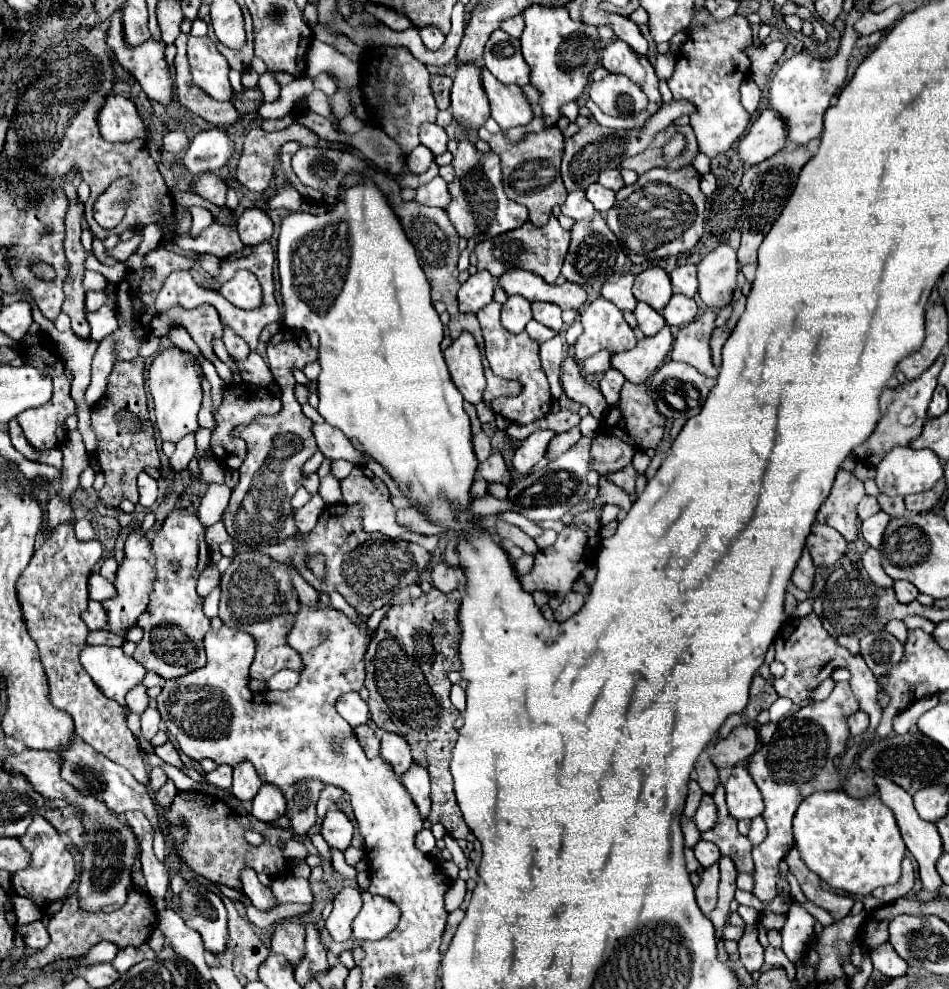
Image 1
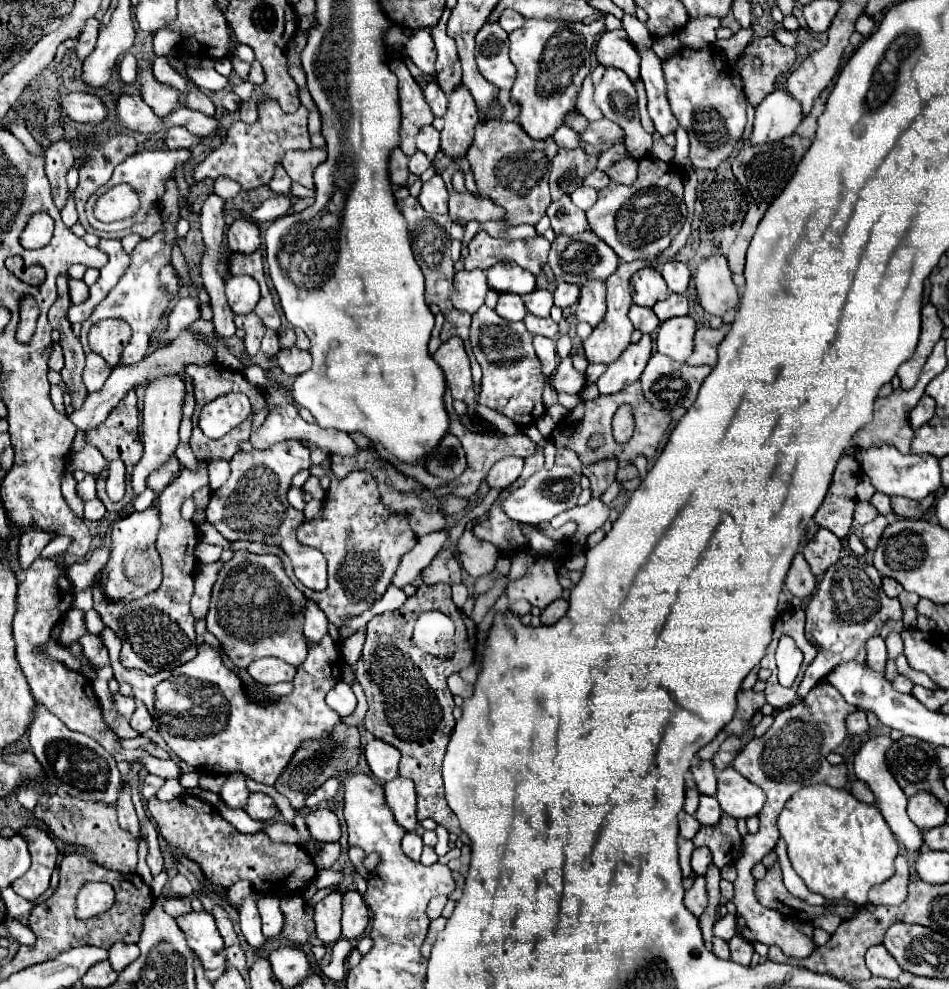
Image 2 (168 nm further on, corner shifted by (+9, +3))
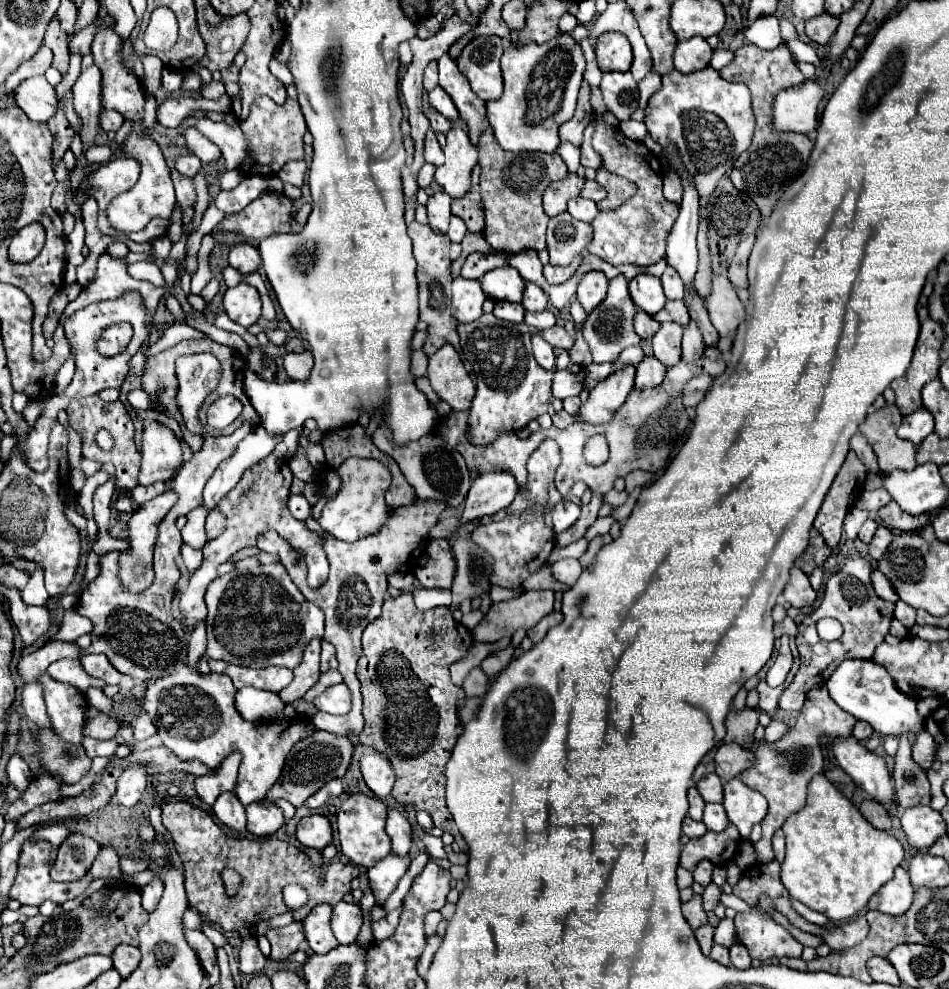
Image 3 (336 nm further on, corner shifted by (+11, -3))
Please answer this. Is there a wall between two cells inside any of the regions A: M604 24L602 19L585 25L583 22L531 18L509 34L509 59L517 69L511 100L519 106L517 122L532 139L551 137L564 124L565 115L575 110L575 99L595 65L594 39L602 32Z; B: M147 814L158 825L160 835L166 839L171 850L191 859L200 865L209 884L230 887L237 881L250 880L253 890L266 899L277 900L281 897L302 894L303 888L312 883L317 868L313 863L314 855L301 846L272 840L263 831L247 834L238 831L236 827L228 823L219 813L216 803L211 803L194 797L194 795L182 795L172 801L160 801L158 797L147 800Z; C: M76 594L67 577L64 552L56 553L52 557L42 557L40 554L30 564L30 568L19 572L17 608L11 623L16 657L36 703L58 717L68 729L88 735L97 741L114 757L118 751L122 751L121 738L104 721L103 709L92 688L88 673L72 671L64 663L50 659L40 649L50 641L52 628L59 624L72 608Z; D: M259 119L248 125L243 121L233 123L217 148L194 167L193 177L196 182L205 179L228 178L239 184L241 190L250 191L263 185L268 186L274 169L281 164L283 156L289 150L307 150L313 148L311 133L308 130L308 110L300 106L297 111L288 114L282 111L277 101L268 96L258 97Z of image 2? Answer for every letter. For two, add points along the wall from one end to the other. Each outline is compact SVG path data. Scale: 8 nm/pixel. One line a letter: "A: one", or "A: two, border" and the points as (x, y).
A: one
B: one
C: one
D: one

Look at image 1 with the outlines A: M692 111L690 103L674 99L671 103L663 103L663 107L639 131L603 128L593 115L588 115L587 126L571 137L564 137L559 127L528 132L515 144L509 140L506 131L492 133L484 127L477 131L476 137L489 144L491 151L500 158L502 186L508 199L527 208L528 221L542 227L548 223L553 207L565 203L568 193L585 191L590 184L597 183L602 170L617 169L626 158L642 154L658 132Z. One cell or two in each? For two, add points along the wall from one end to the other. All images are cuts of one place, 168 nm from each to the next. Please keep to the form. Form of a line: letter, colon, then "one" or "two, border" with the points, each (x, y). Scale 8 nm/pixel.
A: two, border (564, 137), (559, 176), (567, 193)

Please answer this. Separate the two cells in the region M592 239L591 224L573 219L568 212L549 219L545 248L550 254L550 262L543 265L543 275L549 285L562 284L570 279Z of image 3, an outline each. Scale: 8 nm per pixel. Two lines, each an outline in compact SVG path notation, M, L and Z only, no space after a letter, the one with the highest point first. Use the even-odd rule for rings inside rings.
M565 212L549 219L546 232L546 249L548 251L550 264L564 267L571 265L575 257L581 256L593 239L593 227L590 223L573 219L570 213Z
M581 256L575 257L574 262L571 265L564 267L553 266L552 264L548 263L543 265L543 275L549 285L562 284L570 279L570 276L572 276L576 269L578 269L580 264Z

